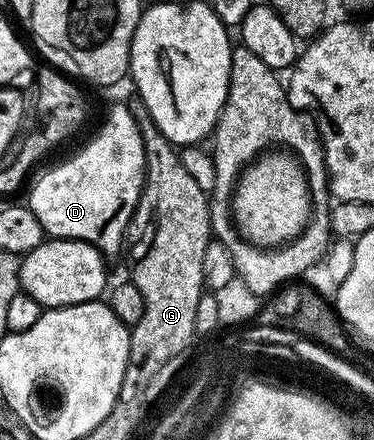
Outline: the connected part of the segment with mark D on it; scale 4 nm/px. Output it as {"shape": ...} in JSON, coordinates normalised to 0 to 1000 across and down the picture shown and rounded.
{"shape":[[[324,234],[294,243],[281,277],[259,293],[259,305],[209,348],[195,348],[176,366],[136,377],[91,416],[72,464],[134,541],[227,548],[235,557],[251,557],[275,580],[321,577],[334,555],[334,527],[377,450],[385,414],[388,336],[377,300],[342,236]]]}

